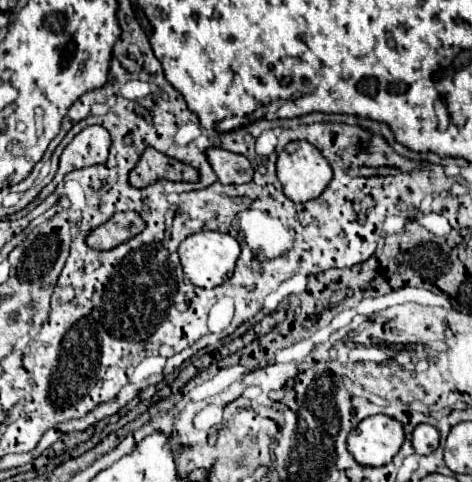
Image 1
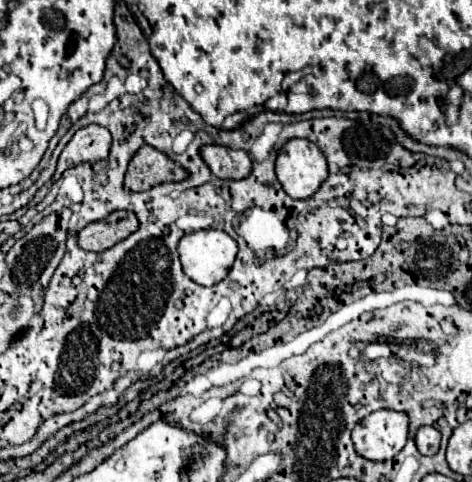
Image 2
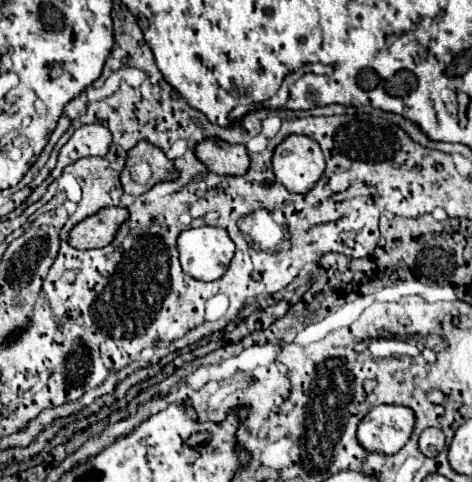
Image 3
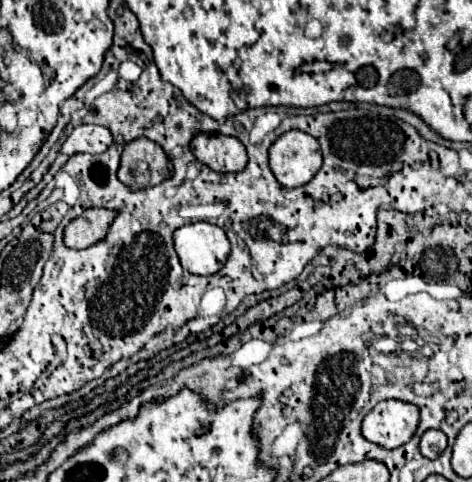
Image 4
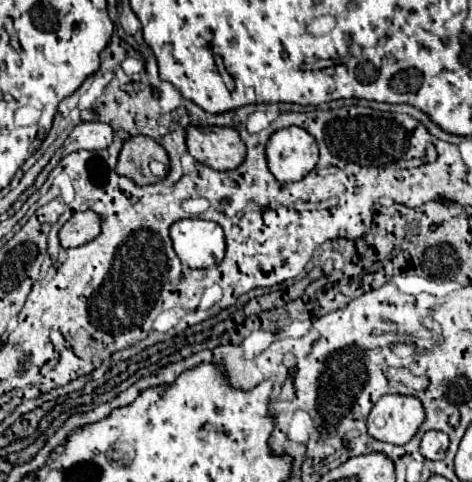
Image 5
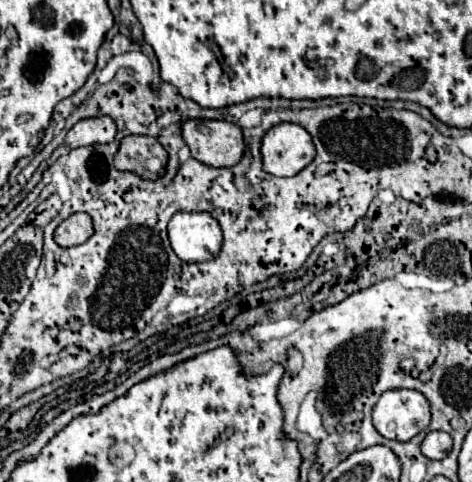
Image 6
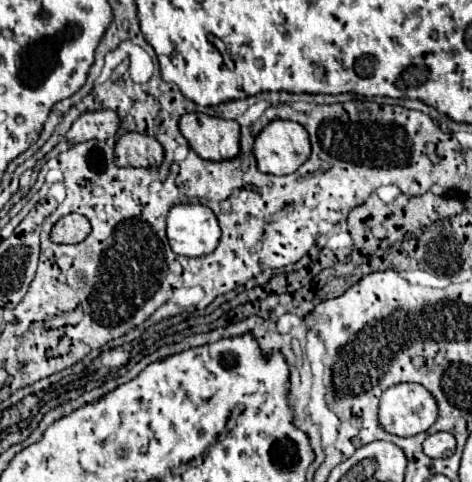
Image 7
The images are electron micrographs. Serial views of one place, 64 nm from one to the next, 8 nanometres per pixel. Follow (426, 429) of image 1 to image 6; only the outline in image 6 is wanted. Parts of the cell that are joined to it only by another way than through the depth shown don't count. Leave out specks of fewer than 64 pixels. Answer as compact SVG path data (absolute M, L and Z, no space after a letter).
M428 432L422 442L422 454L430 460L442 460L452 450L452 438L446 432Z

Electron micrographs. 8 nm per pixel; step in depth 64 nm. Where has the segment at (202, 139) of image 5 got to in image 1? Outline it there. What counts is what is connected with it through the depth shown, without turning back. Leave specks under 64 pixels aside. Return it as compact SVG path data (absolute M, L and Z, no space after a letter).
M210 148L208 162L222 184L246 184L254 176L254 168L246 156L228 152L224 148Z

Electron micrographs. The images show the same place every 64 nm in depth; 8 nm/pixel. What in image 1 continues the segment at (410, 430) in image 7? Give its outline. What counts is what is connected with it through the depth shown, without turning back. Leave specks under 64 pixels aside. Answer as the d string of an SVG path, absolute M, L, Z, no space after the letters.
M370 416L348 434L348 452L362 466L388 464L404 442L402 424L390 416Z

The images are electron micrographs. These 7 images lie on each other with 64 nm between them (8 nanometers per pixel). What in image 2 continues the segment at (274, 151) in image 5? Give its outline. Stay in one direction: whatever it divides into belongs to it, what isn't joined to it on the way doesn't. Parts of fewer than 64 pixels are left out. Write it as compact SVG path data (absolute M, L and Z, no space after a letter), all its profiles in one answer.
M292 138L278 152L276 176L290 198L306 200L328 178L326 158L310 140Z

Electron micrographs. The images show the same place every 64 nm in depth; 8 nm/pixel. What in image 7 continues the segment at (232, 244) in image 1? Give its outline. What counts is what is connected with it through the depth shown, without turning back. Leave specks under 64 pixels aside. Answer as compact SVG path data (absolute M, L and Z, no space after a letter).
M176 204L168 214L170 248L188 258L212 254L220 242L220 226L206 206Z

